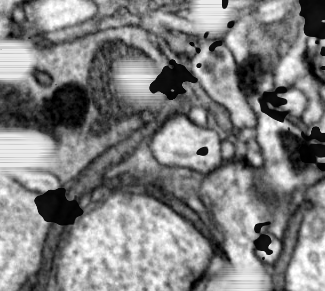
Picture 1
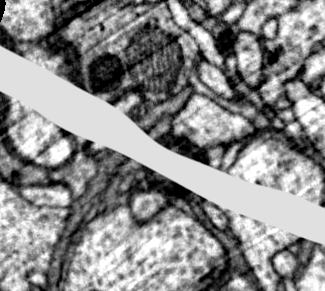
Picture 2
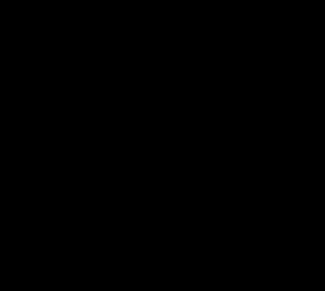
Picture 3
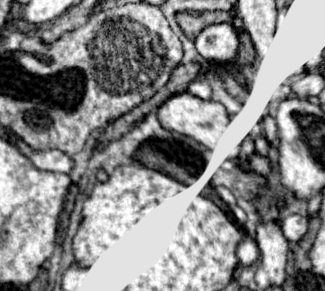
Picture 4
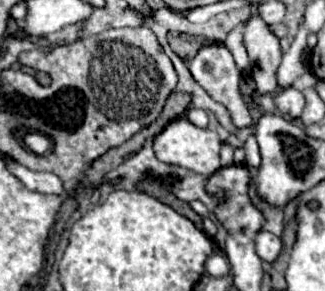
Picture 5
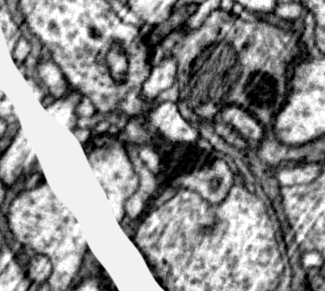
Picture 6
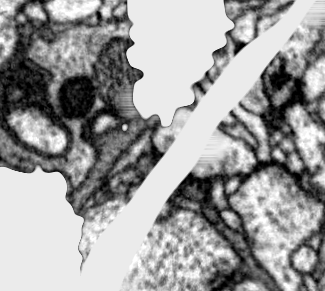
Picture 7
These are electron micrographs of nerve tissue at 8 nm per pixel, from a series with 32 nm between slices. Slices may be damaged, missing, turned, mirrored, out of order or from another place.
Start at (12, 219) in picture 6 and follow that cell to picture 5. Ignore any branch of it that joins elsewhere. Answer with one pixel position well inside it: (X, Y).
(242, 219)

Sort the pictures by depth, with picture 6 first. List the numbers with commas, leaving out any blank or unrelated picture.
6, 2, 7, 1, 5, 4

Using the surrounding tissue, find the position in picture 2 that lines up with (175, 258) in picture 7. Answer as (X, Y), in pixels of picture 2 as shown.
(159, 261)

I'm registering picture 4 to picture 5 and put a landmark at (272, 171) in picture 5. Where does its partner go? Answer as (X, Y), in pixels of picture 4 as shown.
(297, 155)

